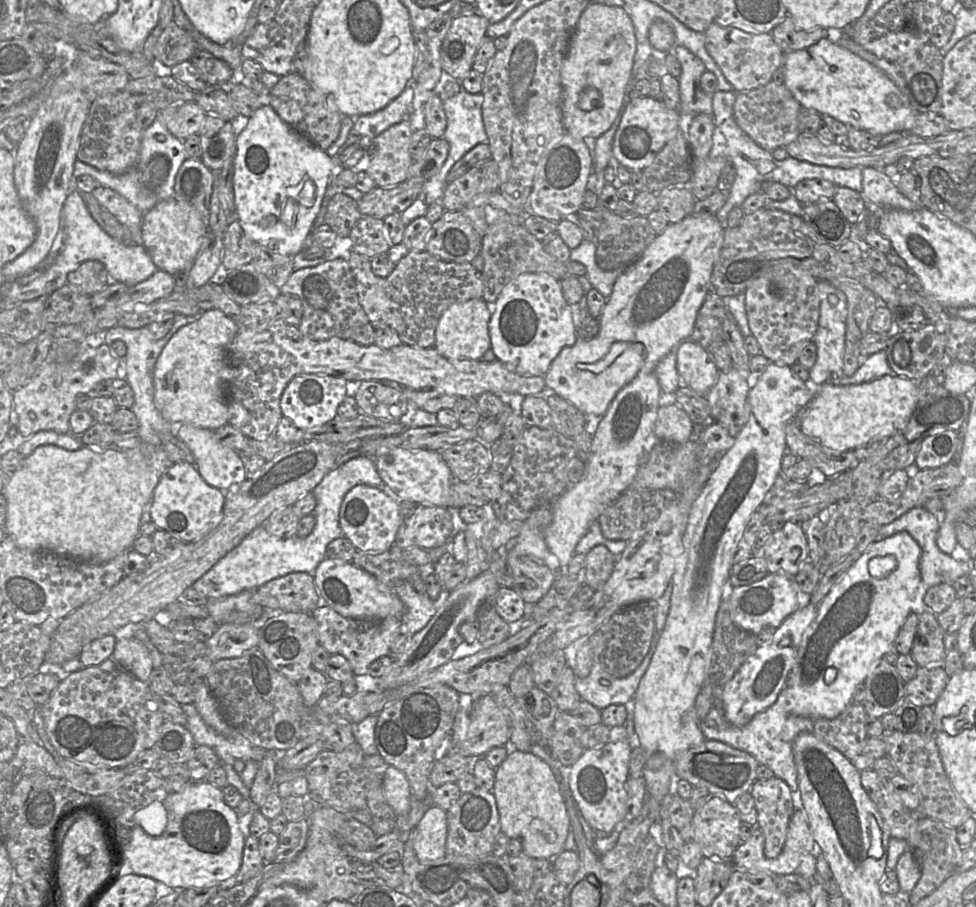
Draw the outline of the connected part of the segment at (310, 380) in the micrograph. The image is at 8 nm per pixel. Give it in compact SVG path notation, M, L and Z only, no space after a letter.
M303 373L293 377L284 388L280 399L280 409L282 416L290 419L297 428L308 430L320 427L333 420L345 397L346 380L344 378Z

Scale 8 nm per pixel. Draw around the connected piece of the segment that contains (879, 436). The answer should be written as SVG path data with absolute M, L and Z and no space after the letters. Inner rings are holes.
M895 373L859 385L827 383L818 388L813 399L800 409L793 422L799 423L806 436L825 447L846 452L871 441L883 442L900 431L916 406L917 396L917 382Z

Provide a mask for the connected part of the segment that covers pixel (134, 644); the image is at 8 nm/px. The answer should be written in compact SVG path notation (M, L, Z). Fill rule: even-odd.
M135 638L116 640L111 658L135 678L147 682L153 670L149 649Z

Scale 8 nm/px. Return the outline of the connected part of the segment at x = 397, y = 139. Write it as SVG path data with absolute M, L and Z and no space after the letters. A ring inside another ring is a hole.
M408 119L394 124L375 138L375 154L367 170L378 187L396 186L406 180L413 164L410 155L412 129Z

